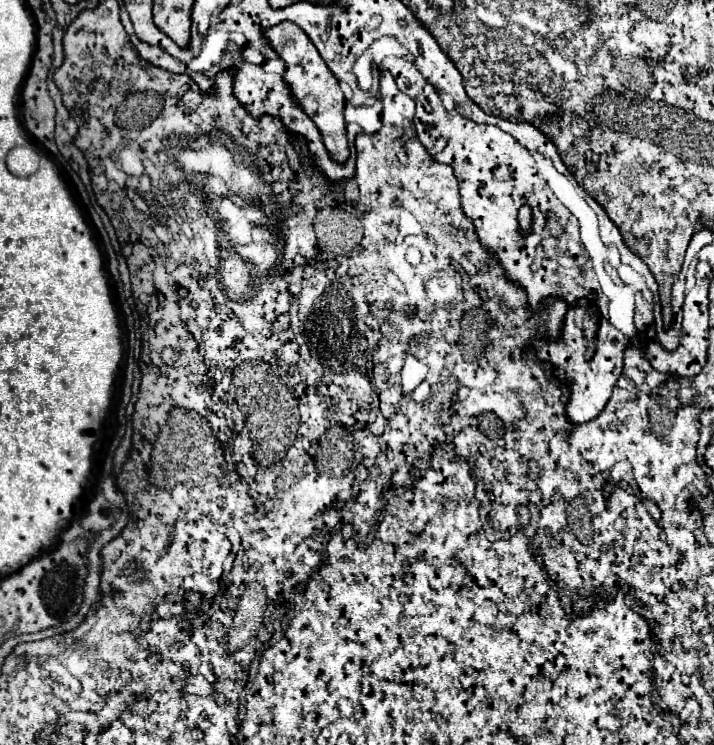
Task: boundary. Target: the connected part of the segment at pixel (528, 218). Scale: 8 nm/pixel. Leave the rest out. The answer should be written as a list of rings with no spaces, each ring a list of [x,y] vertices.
[[[524,204],[518,212],[518,224],[520,224],[520,232],[526,236],[526,234],[530,234],[530,230],[532,230],[532,211],[531,208]]]

